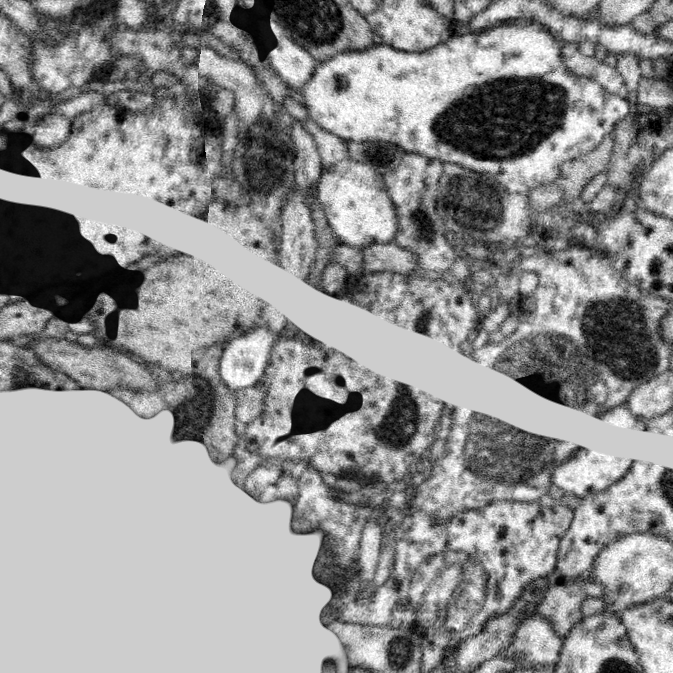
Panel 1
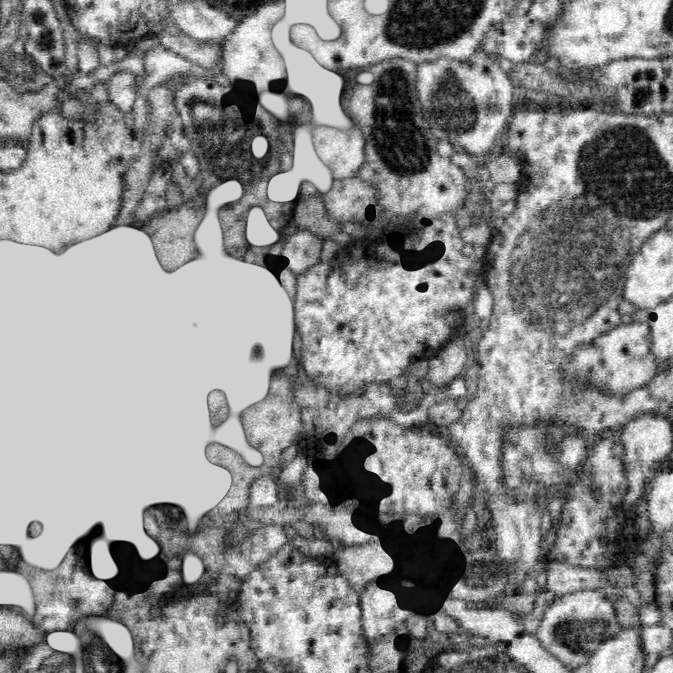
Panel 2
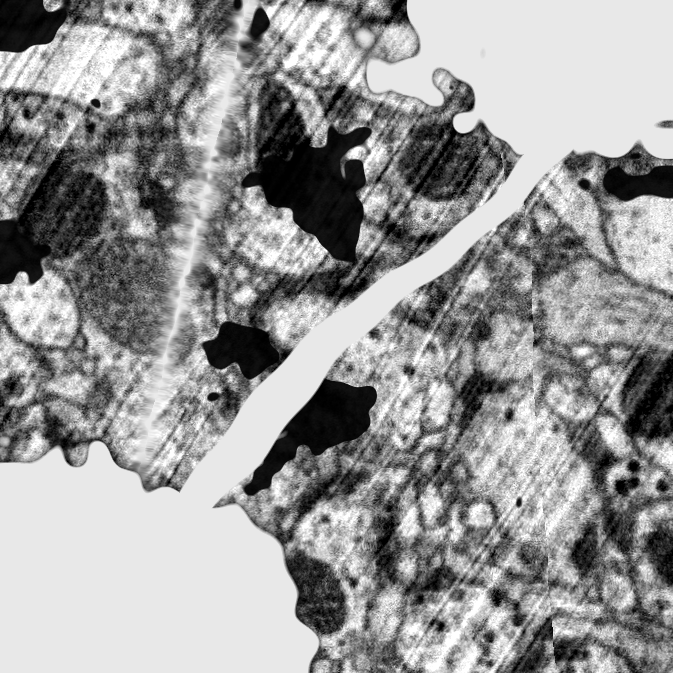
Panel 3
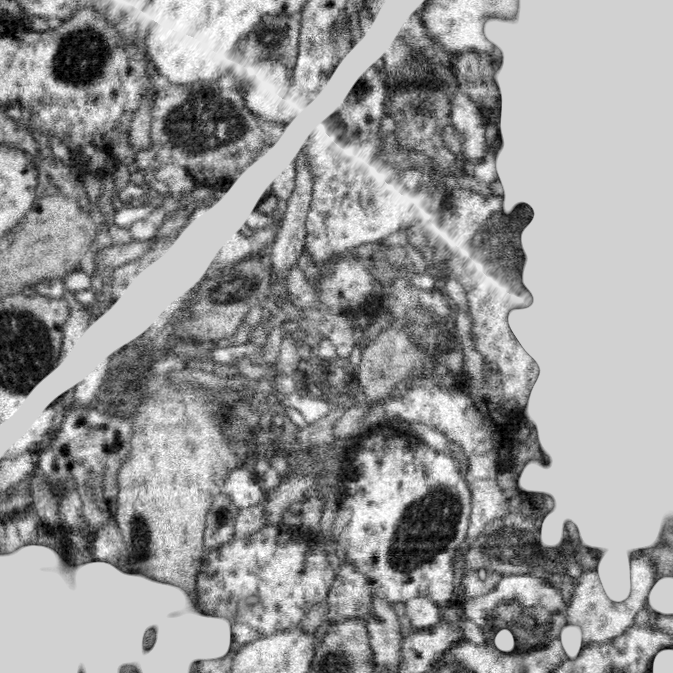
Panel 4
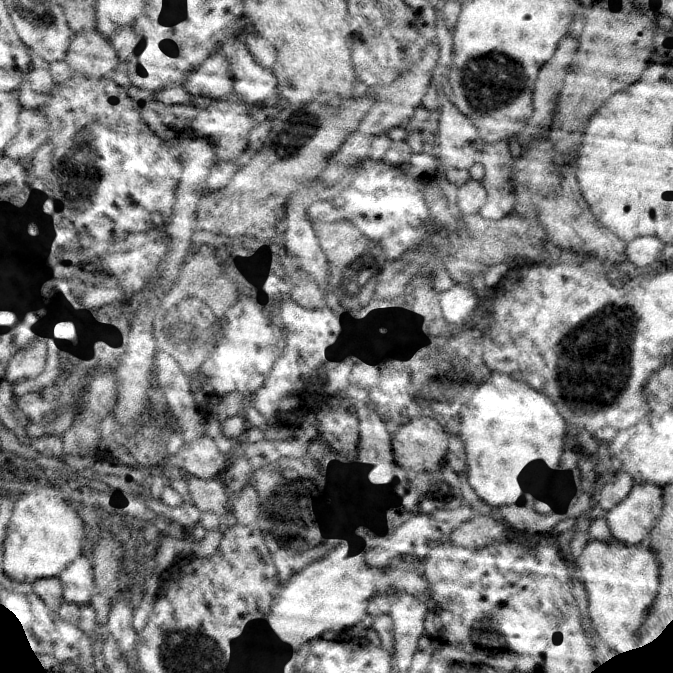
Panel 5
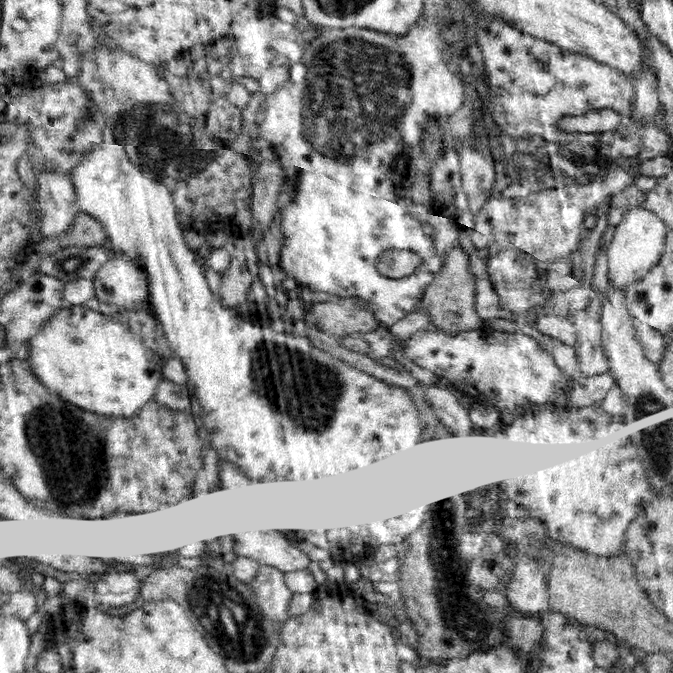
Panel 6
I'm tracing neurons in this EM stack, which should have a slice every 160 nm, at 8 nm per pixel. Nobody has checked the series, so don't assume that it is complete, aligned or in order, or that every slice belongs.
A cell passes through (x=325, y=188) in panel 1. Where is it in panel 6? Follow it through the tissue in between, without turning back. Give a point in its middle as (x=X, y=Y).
(x=116, y=281)

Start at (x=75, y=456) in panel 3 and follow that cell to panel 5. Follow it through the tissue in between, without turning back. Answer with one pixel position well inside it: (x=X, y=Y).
(x=29, y=362)

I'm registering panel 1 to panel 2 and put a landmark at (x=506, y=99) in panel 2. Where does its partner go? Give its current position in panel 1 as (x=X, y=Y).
(x=535, y=218)

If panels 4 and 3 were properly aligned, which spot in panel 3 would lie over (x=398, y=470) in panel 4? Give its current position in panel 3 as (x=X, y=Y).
(x=328, y=527)

